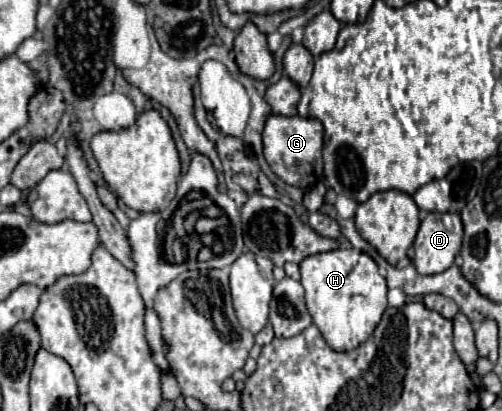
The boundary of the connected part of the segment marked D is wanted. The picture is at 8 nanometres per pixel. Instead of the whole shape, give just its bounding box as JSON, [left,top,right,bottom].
[414,212,462,274]

